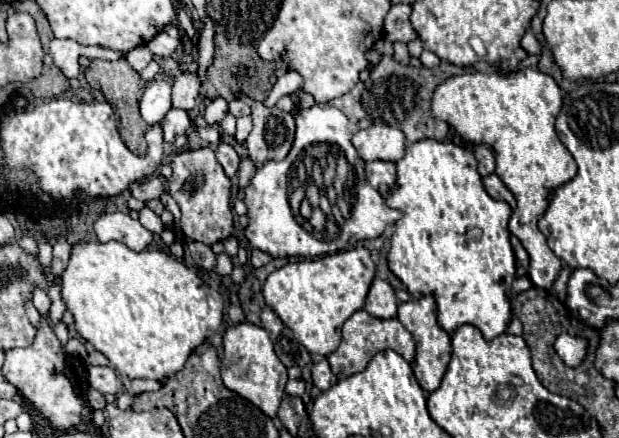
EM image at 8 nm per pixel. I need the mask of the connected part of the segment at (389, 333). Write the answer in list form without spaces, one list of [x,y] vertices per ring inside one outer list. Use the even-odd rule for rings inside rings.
[[[358,310],[354,312],[342,326],[342,344],[328,356],[328,362],[332,366],[332,372],[342,380],[342,378],[348,378],[352,374],[358,374],[360,370],[366,368],[366,364],[382,350],[386,348],[392,348],[396,350],[406,362],[412,362],[414,360],[414,338],[412,334],[402,326],[402,322],[398,318],[388,318],[388,320],[382,320],[382,318],[374,318],[370,316],[366,310]]]

